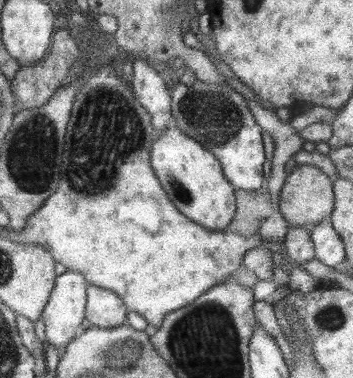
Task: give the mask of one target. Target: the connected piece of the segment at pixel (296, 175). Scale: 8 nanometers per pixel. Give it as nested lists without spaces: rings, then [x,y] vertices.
[[[297,164],[287,177],[281,188],[279,211],[290,226],[305,227],[310,231],[314,225],[321,223],[327,215],[332,214],[335,205],[334,178],[330,178],[318,167],[307,164]]]

